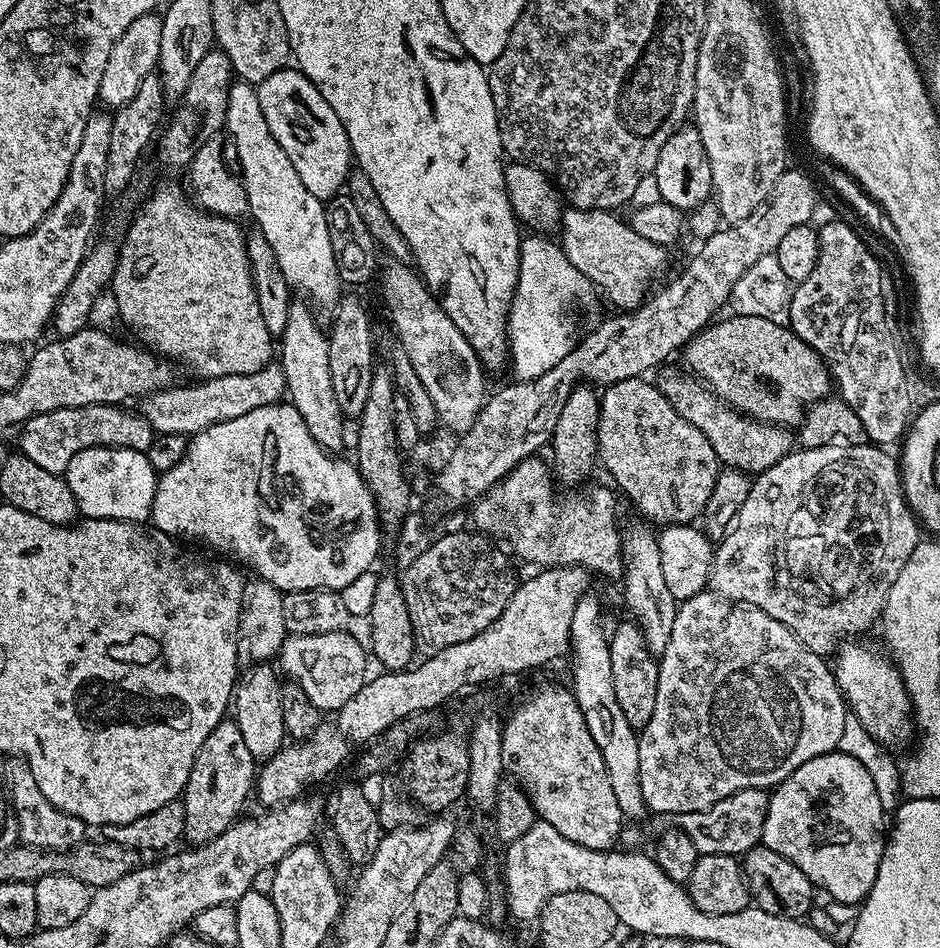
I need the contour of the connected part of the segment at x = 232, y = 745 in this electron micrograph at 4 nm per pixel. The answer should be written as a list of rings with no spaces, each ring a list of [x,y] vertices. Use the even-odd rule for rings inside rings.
[[[235,719],[221,720],[218,726],[214,726],[214,730],[210,730],[206,742],[202,742],[202,750],[198,750],[194,758],[190,778],[182,793],[186,806],[184,840],[192,846],[208,844],[241,819],[243,812],[240,811],[243,810],[248,795],[253,795],[257,773],[258,762],[254,754],[250,754]]]

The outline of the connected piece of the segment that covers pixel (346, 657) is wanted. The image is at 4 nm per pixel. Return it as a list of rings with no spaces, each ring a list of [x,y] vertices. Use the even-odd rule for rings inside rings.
[[[345,630],[330,634],[289,634],[280,646],[278,662],[282,672],[284,667],[284,672],[288,675],[285,677],[302,686],[306,698],[310,698],[310,702],[314,702],[321,713],[336,711],[345,706],[366,683],[364,671],[368,668],[370,656],[365,645],[360,645],[350,633],[351,631]]]

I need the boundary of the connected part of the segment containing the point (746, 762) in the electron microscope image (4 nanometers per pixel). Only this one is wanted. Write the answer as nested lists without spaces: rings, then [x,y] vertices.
[[[705,590],[689,600],[679,601],[674,614],[674,626],[670,629],[670,640],[666,642],[666,650],[658,658],[658,690],[654,698],[654,712],[646,726],[639,729],[638,735],[638,778],[642,786],[642,798],[645,809],[656,812],[701,812],[714,802],[722,802],[730,794],[747,788],[771,789],[781,784],[789,774],[798,770],[802,762],[810,762],[810,758],[825,756],[827,752],[839,749],[846,705],[840,687],[836,684],[836,673],[830,667],[829,661],[823,656],[814,654],[778,618],[770,618],[766,610],[758,610],[758,606],[750,606],[750,602],[738,602],[717,592]]]

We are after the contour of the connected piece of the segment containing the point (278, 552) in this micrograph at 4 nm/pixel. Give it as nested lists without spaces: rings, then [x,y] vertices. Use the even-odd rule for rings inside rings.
[[[290,402],[271,404],[270,406],[258,406],[258,410],[250,410],[250,414],[242,414],[242,418],[230,418],[230,422],[218,422],[206,430],[196,433],[188,442],[186,454],[170,470],[159,473],[156,481],[156,493],[154,494],[154,506],[150,523],[153,528],[162,530],[167,536],[179,538],[181,541],[201,540],[212,548],[217,548],[225,557],[239,562],[241,565],[249,564],[255,575],[261,580],[270,582],[279,592],[301,592],[302,590],[318,590],[319,588],[331,588],[341,590],[349,586],[362,574],[373,571],[372,563],[380,552],[380,534],[382,527],[380,513],[377,512],[376,500],[371,494],[366,482],[360,476],[360,472],[351,459],[336,460],[335,455],[329,454],[325,449],[314,442],[310,430],[306,430],[306,422],[302,422],[302,414]]]

